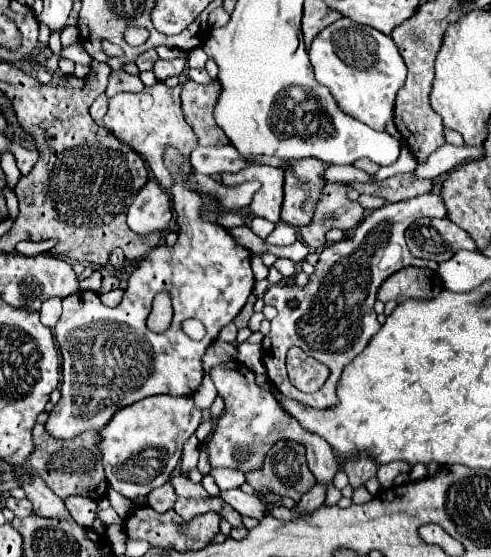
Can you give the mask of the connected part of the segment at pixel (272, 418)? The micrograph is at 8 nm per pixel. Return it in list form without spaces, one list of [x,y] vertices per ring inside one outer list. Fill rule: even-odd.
[[[236,360],[218,364],[210,370],[210,378],[218,390],[218,396],[224,398],[222,416],[218,418],[216,430],[208,444],[212,468],[232,468],[232,470],[240,470],[244,474],[248,474],[252,470],[260,470],[272,444],[276,444],[278,440],[294,440],[294,442],[300,442],[302,446],[306,446],[308,466],[310,466],[312,474],[316,476],[316,480],[330,484],[328,494],[326,494],[326,504],[334,506],[342,498],[340,490],[336,490],[332,486],[332,478],[336,474],[338,460],[334,458],[330,444],[324,438],[304,430],[296,418],[288,416],[280,406],[276,406],[278,402],[272,398],[272,394],[268,390],[262,390],[254,382],[254,374],[244,364],[240,364]]]

